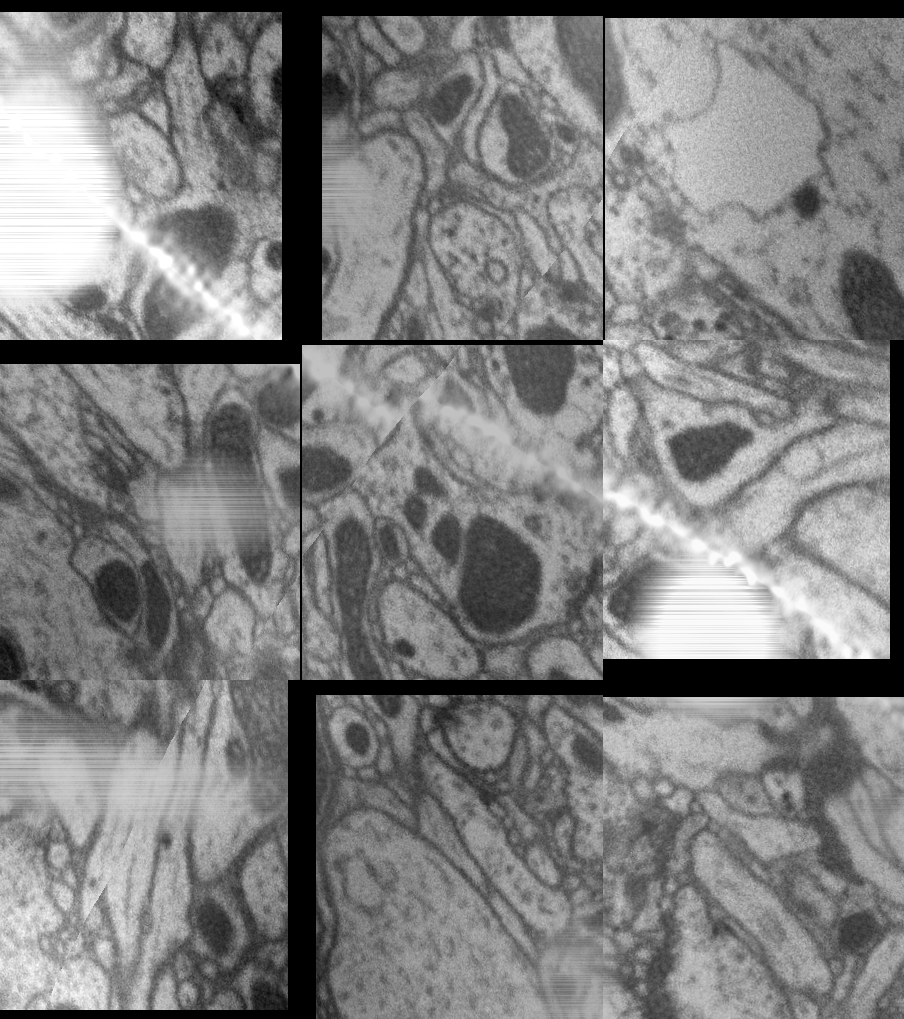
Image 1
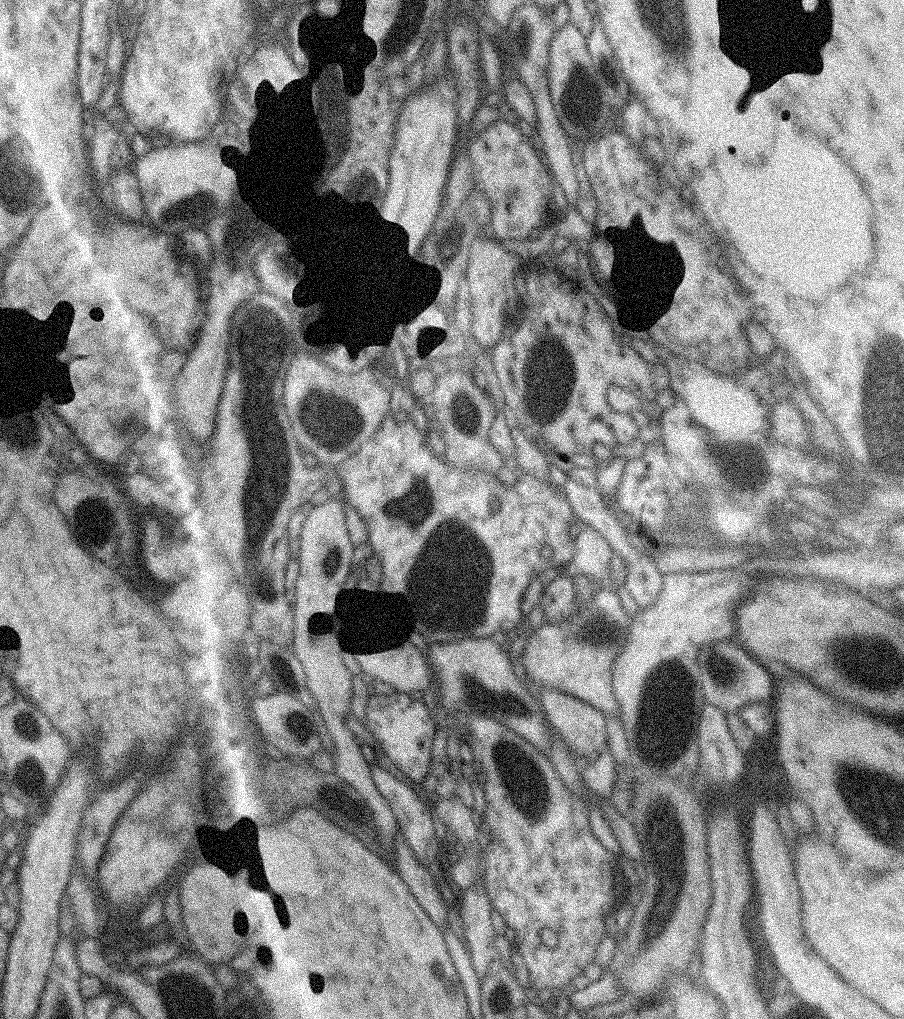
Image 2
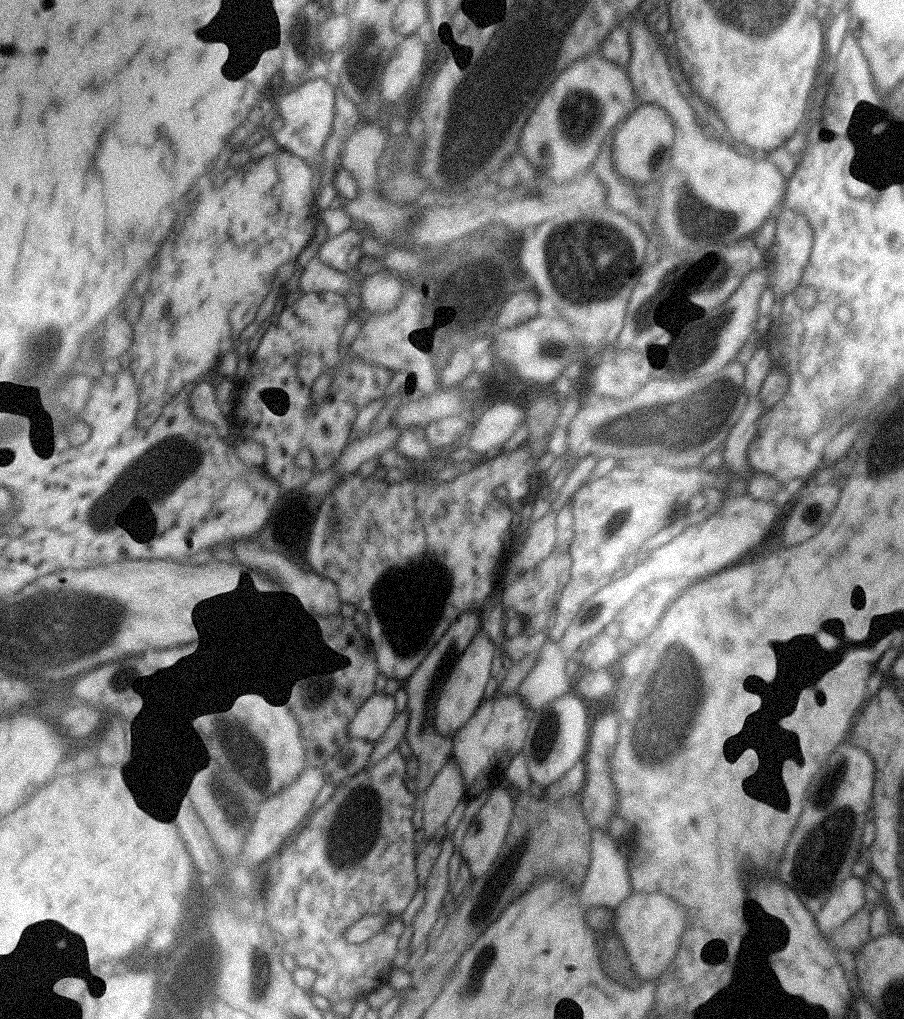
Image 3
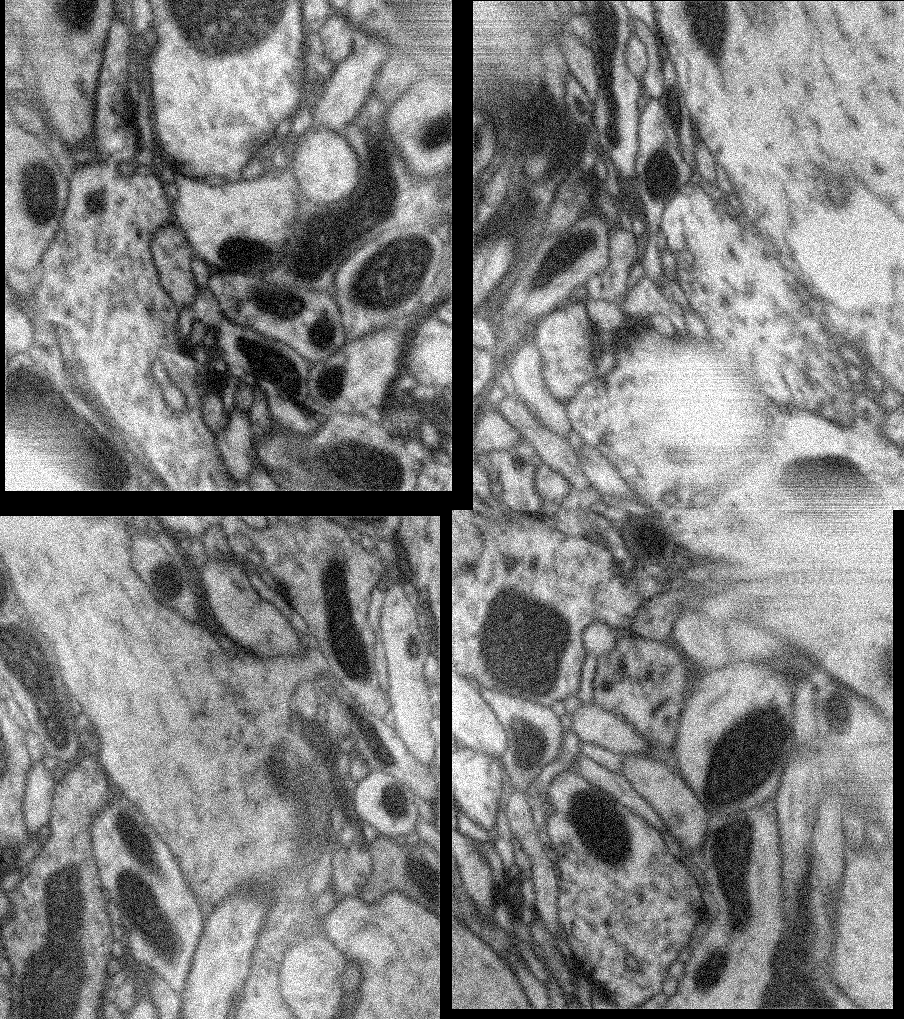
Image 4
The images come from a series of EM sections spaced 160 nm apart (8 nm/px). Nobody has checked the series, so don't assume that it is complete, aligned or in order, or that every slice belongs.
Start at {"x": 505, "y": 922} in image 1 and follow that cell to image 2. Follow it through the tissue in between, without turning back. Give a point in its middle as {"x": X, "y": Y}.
{"x": 411, "y": 870}

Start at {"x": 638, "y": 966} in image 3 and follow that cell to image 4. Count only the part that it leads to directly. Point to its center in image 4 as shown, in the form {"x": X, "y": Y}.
{"x": 311, "y": 973}

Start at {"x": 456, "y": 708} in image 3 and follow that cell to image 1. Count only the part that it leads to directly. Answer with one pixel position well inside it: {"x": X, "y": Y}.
{"x": 422, "y": 639}

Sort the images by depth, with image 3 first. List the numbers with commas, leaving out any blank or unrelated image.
3, 4, 2, 1

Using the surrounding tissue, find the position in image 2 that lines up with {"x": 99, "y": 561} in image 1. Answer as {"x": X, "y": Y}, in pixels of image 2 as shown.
{"x": 75, "y": 492}

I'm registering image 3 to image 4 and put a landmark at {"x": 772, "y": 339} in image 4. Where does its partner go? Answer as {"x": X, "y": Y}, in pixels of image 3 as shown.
{"x": 211, "y": 295}

